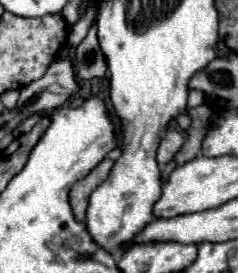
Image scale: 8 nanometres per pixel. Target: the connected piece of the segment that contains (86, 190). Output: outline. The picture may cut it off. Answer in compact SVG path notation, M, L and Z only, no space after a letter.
M102 159L100 165L96 165L82 181L78 181L78 183L72 187L72 191L70 191L70 205L72 205L74 217L76 217L78 221L84 221L90 193L108 177L112 165L114 165L112 159Z

